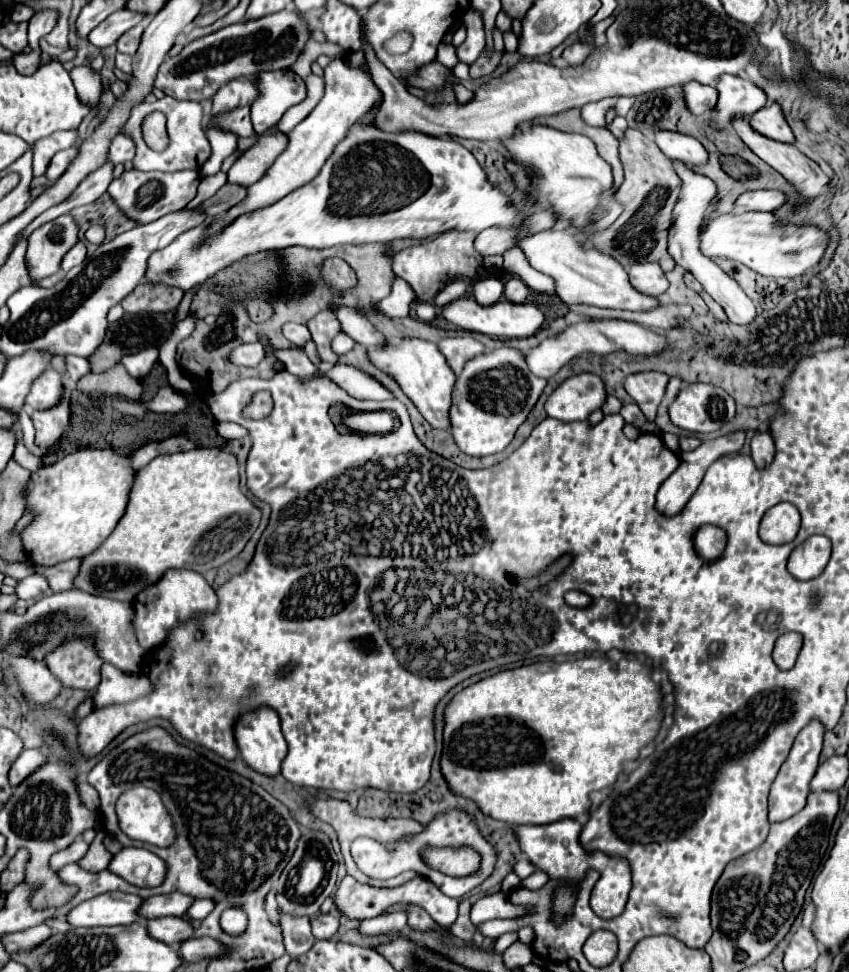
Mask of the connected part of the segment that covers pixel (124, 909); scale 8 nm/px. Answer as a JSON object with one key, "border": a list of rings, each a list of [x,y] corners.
{"border":[[[103,893],[73,907],[65,921],[71,927],[129,925],[133,921],[141,921],[141,917],[137,917],[137,905],[141,905],[141,901],[141,897],[129,893]]]}

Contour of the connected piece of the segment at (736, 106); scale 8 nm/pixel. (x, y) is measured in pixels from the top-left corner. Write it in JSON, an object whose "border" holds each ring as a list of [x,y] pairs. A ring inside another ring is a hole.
{"border":[[[721,75],[715,89],[719,99],[709,117],[709,127],[715,131],[725,129],[725,125],[735,117],[751,117],[767,103],[767,95],[753,81],[743,77]]]}

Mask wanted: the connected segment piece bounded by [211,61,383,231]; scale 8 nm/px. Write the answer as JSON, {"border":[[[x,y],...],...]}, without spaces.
{"border":[[[335,61],[329,63],[329,67],[325,69],[323,99],[307,115],[307,119],[301,121],[289,133],[287,149],[277,157],[277,161],[271,165],[271,169],[265,171],[265,175],[249,187],[247,199],[241,201],[241,205],[235,205],[231,211],[227,211],[223,217],[217,217],[215,223],[211,225],[211,231],[221,231],[229,221],[239,217],[239,213],[253,211],[255,207],[271,205],[273,201],[291,193],[291,189],[297,189],[297,187],[309,183],[321,171],[321,165],[329,159],[329,155],[333,153],[337,143],[345,139],[349,127],[353,123],[357,123],[363,115],[367,115],[373,109],[373,105],[377,105],[379,101],[383,101],[383,93],[381,93],[381,89],[377,89],[367,63],[361,69],[351,67],[351,65],[335,65]]]}

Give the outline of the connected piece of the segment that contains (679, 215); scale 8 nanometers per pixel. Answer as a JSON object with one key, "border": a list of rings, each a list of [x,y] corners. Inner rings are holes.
{"border":[[[681,163],[677,167],[677,175],[681,177],[683,185],[681,185],[677,205],[673,209],[673,225],[671,225],[671,231],[669,231],[669,253],[677,261],[677,265],[681,265],[685,271],[693,273],[693,277],[703,285],[703,289],[725,309],[731,323],[749,325],[749,323],[755,321],[755,315],[757,315],[753,301],[745,295],[745,291],[739,287],[739,283],[735,279],[731,279],[711,259],[707,259],[703,253],[699,253],[699,225],[705,217],[705,211],[707,211],[711,199],[717,193],[715,183],[709,177],[697,175],[695,171],[691,171],[689,167],[685,167]]]}

